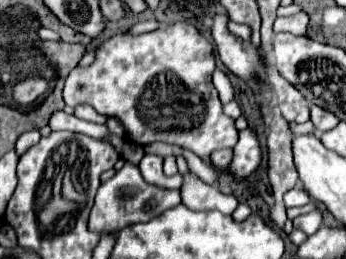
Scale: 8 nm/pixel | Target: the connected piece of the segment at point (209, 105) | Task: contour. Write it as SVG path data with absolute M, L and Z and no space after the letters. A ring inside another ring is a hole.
M186 21L156 29L152 33L132 35L118 33L102 41L96 47L94 63L88 67L76 67L64 84L64 101L68 107L90 105L106 117L118 117L126 129L126 137L134 145L150 145L156 141L178 145L194 151L198 157L212 167L210 153L218 147L234 147L238 141L238 131L234 121L224 115L218 91L212 85L212 73L216 69L212 43Z

